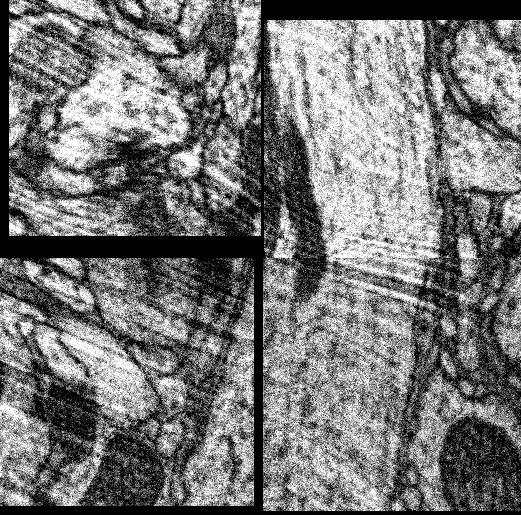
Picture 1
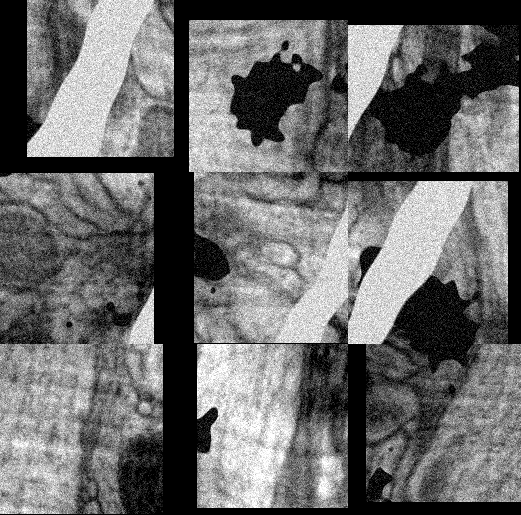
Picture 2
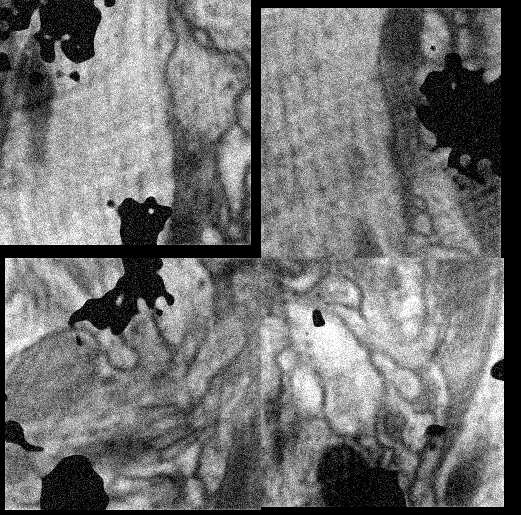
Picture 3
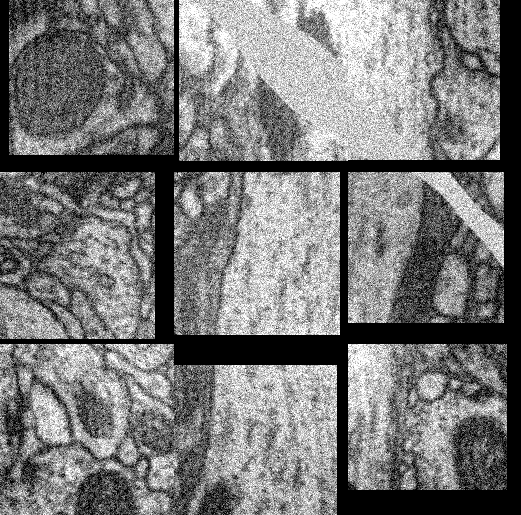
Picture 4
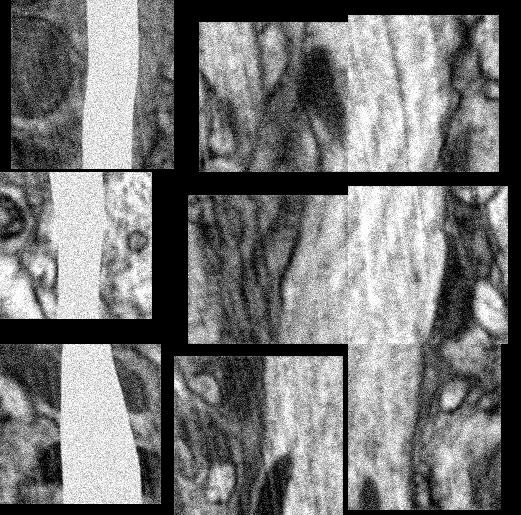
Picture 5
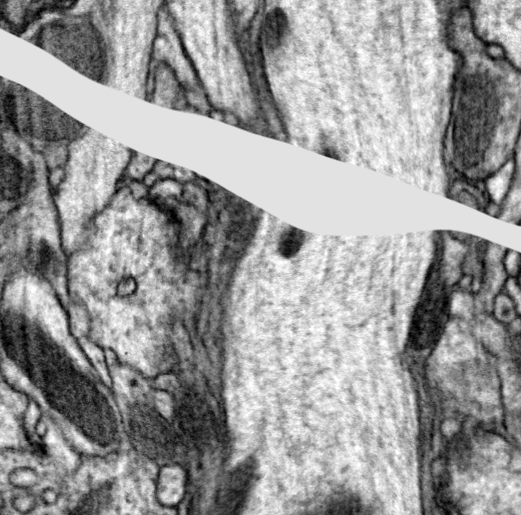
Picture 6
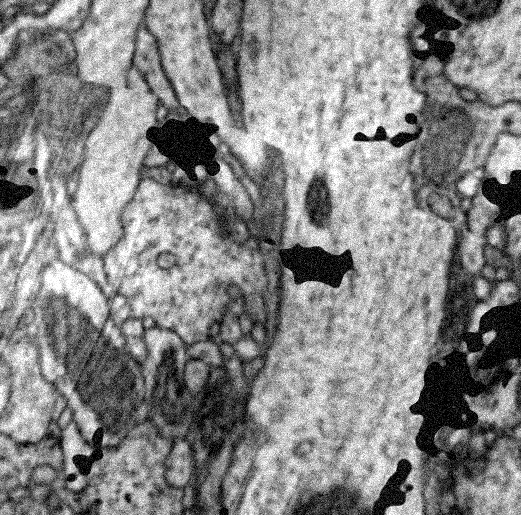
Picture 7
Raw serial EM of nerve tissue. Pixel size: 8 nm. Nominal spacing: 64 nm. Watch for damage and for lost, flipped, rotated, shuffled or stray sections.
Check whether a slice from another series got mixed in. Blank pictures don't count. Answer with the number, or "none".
none

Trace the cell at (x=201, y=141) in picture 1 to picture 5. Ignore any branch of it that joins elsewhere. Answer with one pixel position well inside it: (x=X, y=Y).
(x=210, y=217)

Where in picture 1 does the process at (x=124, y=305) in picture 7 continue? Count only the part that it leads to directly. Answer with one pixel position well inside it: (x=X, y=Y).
(x=70, y=264)

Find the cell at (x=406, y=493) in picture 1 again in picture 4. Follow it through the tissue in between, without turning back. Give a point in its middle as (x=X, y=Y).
(x=408, y=482)

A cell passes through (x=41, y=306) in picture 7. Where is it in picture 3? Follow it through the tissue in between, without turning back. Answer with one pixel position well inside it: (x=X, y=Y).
(x=355, y=392)

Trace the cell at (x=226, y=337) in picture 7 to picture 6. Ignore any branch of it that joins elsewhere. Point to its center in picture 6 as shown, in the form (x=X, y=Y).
(x=181, y=341)

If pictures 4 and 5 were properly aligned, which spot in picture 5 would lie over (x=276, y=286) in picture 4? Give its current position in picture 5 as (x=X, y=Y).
(x=335, y=295)

